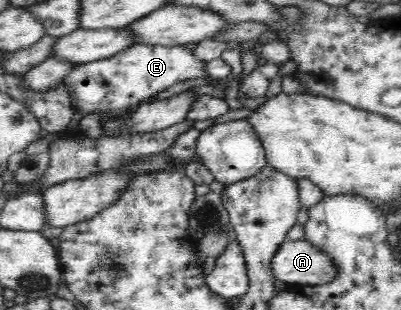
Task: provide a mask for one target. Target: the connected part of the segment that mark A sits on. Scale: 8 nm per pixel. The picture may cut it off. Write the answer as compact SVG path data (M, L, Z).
M309 239L286 240L273 260L275 277L292 287L329 284L341 272L335 259Z

